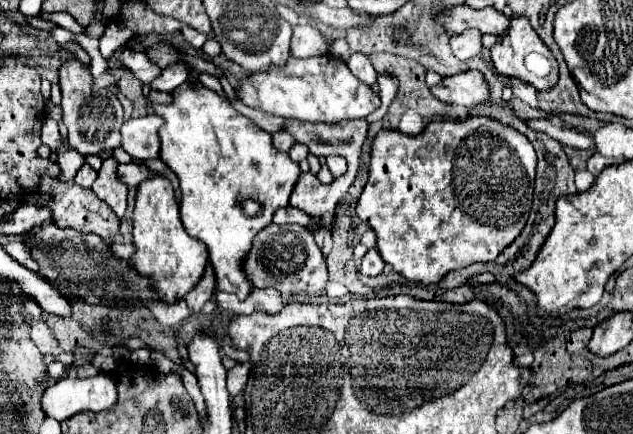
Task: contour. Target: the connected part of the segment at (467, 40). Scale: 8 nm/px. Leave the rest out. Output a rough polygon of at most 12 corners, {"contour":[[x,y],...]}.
{"contour":[[468,29],[452,35],[454,55],[460,61],[480,55],[482,33]]}

